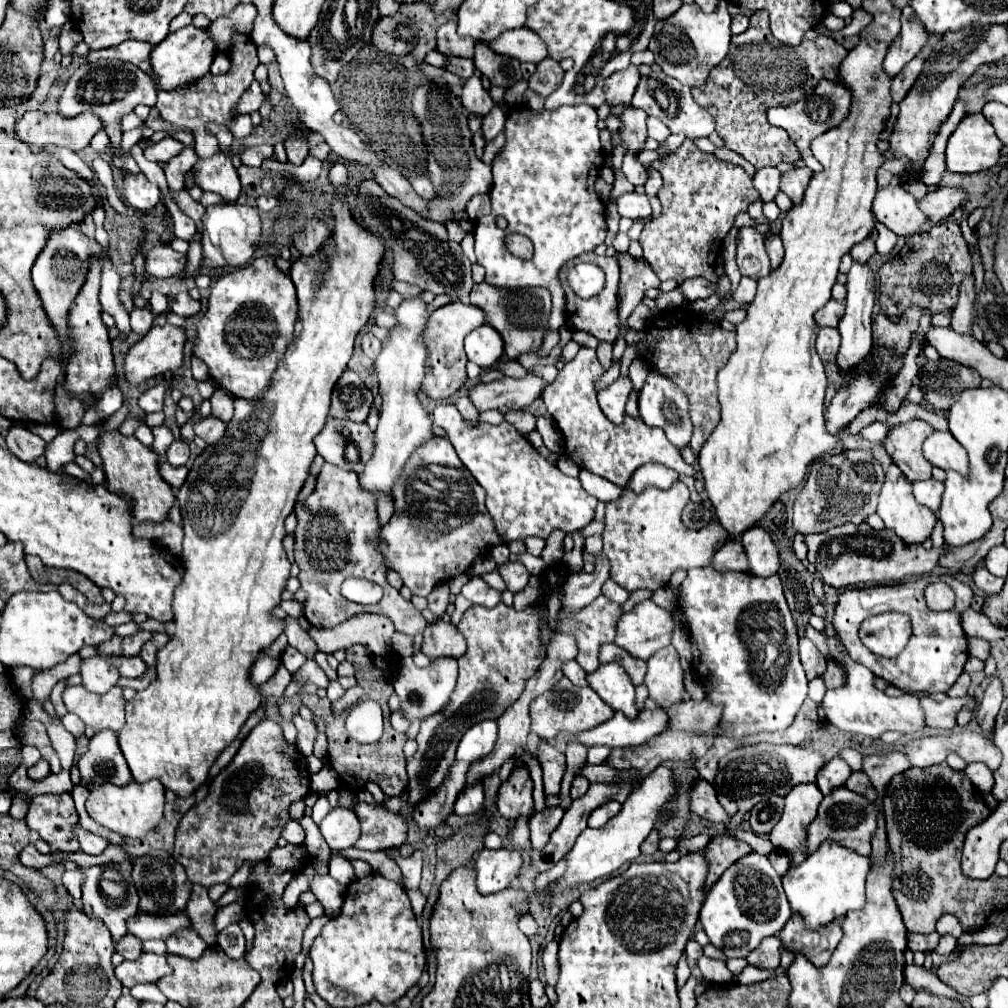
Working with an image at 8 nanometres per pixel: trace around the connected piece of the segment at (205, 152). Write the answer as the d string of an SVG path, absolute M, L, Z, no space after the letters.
M236 32L232 36L232 48L228 52L230 56L230 72L228 74L222 74L222 76L206 76L200 80L193 82L186 88L178 88L176 92L158 92L158 102L156 102L156 108L160 112L160 116L170 122L172 126L184 126L184 128L190 128L194 132L194 138L196 138L196 154L200 156L212 156L218 152L218 142L212 140L210 132L208 132L208 124L220 124L220 126L226 126L232 118L234 118L234 110L232 106L236 106L236 100L240 100L242 93L252 84L254 80L254 71L260 60L258 60L257 46L254 46L254 42L250 42L250 38L246 34L240 34Z

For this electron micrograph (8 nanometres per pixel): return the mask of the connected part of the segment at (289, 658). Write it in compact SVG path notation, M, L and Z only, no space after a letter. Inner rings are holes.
M288 646L284 652L282 652L282 664L288 668L290 674L294 674L302 664L306 662L306 656L302 652L298 652L296 648Z

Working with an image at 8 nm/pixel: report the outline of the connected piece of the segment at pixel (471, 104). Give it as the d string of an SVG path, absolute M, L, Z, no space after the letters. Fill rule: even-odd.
M476 76L466 80L466 84L462 86L462 96L460 98L462 98L462 104L464 104L468 114L486 116L494 106L490 94L484 90L480 78L476 78Z

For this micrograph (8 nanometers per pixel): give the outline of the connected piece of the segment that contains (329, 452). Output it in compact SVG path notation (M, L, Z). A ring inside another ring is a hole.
M328 418L324 430L314 438L316 450L318 454L344 470L352 470L352 472L362 472L366 462L370 460L372 452L374 452L374 432L368 428L366 422L356 424L352 420L336 420L336 418ZM348 442L354 442L360 458L358 462L348 462L344 456L344 448Z

